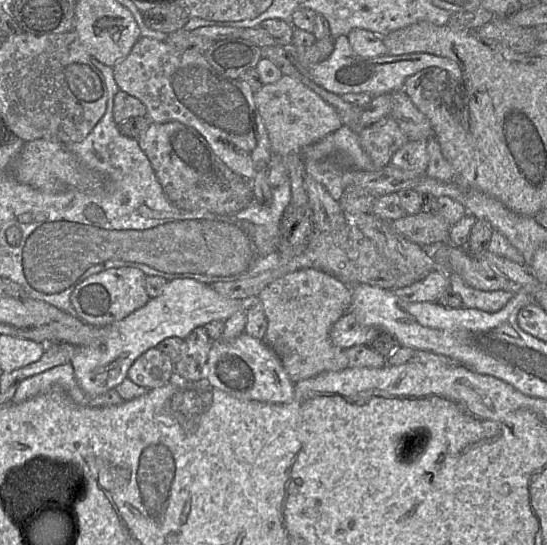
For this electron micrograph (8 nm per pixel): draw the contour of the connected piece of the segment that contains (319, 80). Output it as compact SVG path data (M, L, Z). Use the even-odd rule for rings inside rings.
M339 36L334 41L334 50L324 61L307 69L307 76L316 84L337 95L346 93L368 93L371 96L391 94L403 88L405 80L428 67L439 67L451 73L451 80L460 78L456 62L429 53L411 53L399 56L378 56L366 58L357 55L351 48L348 38Z

